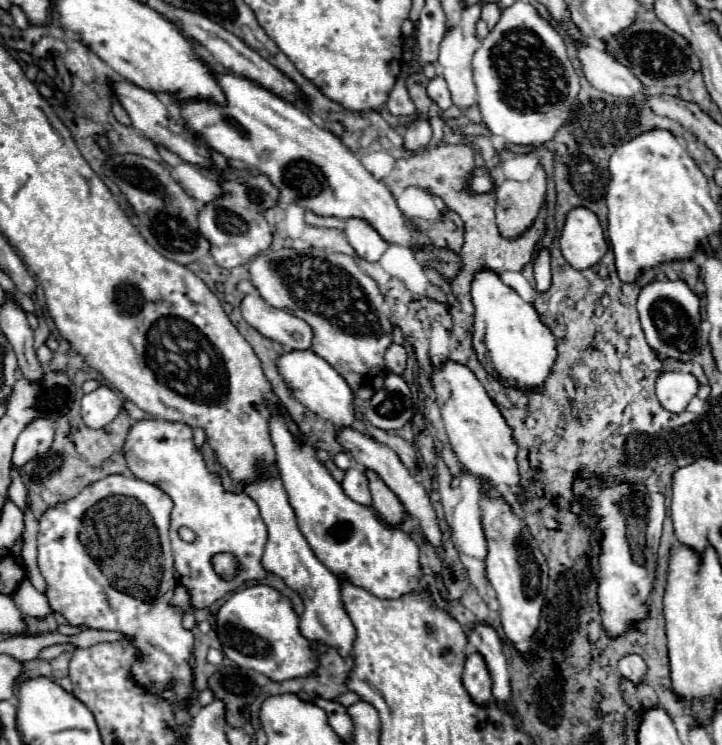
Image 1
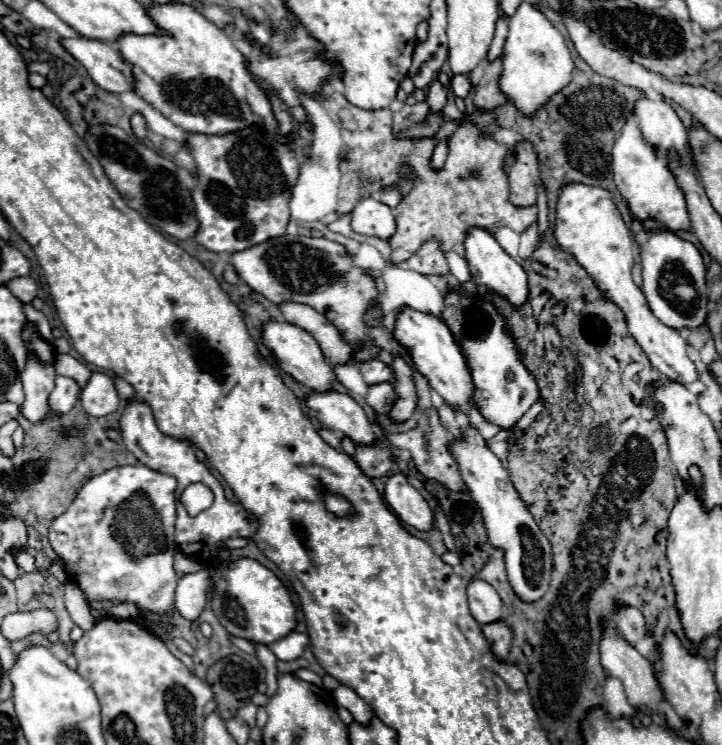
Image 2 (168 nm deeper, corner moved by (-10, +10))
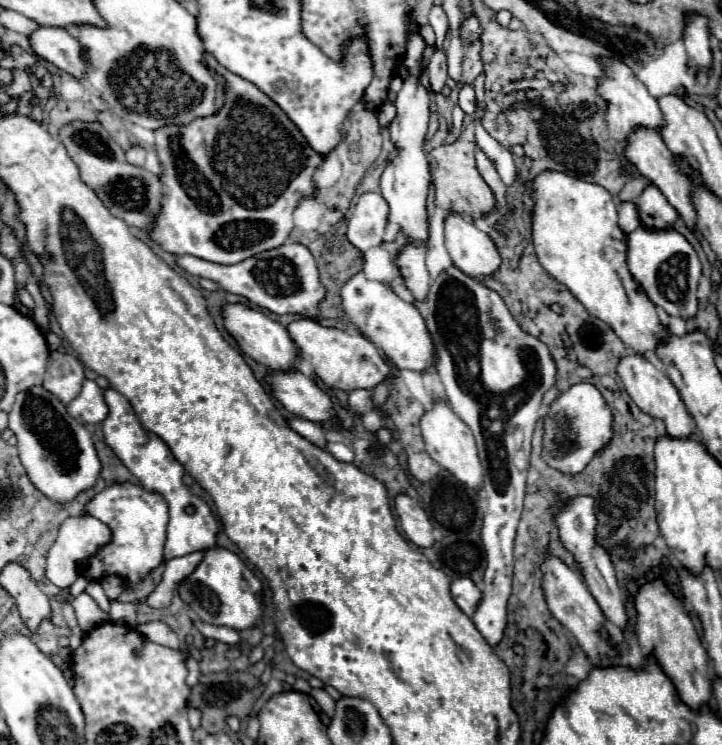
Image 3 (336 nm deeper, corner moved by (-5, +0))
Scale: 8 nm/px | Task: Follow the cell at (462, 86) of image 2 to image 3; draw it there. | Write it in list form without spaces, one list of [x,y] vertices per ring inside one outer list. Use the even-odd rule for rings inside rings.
[[[463,86],[459,92],[459,106],[463,108],[465,114],[475,114],[477,110],[477,98],[473,86]]]

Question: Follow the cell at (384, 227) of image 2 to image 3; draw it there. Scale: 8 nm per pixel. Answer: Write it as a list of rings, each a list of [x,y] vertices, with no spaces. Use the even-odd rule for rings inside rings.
[[[365,192],[353,206],[351,218],[347,222],[347,238],[359,250],[369,250],[383,242],[383,232],[387,226],[389,206],[381,192]]]

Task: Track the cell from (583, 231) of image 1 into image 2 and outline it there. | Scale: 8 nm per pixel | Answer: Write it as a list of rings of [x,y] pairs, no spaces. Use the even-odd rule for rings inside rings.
[[[586,184],[564,186],[558,200],[558,208],[556,208],[554,236],[562,246],[562,250],[572,254],[578,260],[578,264],[596,280],[604,296],[624,310],[630,334],[642,346],[652,366],[664,378],[676,380],[678,384],[696,382],[700,376],[698,376],[696,364],[688,356],[686,340],[680,336],[678,330],[664,326],[648,310],[644,294],[638,290],[638,286],[632,280],[634,242],[612,200],[612,194],[598,186],[586,186]]]

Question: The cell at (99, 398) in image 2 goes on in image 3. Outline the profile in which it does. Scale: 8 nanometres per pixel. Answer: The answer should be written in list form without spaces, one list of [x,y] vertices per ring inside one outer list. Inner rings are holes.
[[[83,382],[81,394],[67,404],[67,412],[81,424],[99,424],[107,416],[107,404],[103,400],[103,390],[93,382]]]

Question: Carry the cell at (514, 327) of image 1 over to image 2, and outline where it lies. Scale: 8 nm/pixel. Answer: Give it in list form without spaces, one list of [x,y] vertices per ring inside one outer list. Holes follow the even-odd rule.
[[[474,228],[468,232],[464,246],[466,246],[466,260],[472,270],[474,282],[478,286],[484,286],[494,296],[508,300],[512,304],[512,308],[522,308],[524,300],[528,300],[528,276],[526,276],[524,268],[502,250],[502,246],[496,242],[496,238],[482,228]]]

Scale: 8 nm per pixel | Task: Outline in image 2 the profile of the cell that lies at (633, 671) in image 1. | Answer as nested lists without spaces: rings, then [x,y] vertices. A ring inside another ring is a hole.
[[[622,608],[614,616],[614,622],[616,622],[616,628],[620,630],[620,634],[624,636],[624,640],[628,640],[628,644],[632,644],[632,646],[636,646],[636,642],[646,636],[644,616],[636,608]]]

